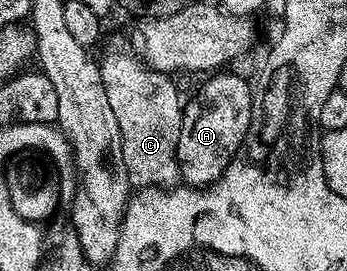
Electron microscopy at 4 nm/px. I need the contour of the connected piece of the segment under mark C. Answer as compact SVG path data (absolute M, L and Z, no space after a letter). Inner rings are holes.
M116 39L111 43L103 57L100 57L99 64L100 72L102 73L102 83L106 85L106 97L110 97L110 109L114 109L114 118L118 120L118 129L122 129L122 158L126 161L126 173L128 174L128 179L132 182L133 188L171 188L173 184L180 179L180 166L176 160L176 154L178 153L178 133L182 133L182 117L184 116L180 91L174 84L172 84L171 79L173 78L167 72L154 70L150 67L146 62L144 62L143 58L140 58L134 51L132 53L128 49L127 43L122 39Z

